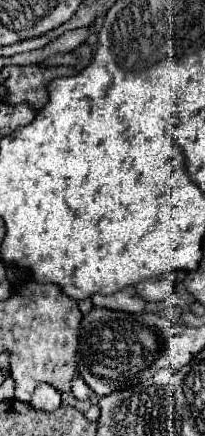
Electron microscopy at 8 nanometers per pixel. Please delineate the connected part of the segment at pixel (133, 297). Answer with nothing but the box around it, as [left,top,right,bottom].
[91,287,145,313]

